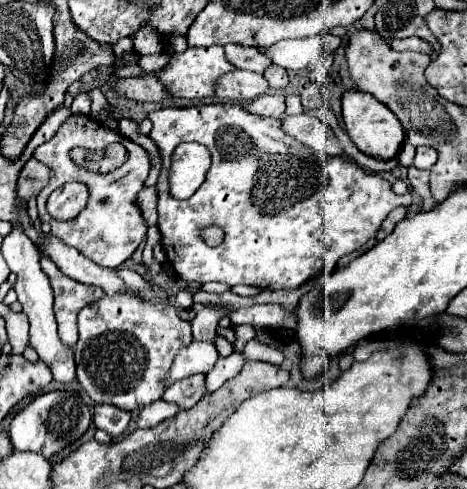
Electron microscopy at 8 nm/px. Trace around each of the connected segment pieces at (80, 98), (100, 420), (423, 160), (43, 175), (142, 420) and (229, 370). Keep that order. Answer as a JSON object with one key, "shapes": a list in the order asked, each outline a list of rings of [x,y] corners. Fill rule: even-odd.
{"shapes":[[[[78,93],[72,101],[72,113],[88,115],[88,107],[90,107],[90,97],[86,93]]],[[[96,405],[94,407],[94,425],[102,431],[106,431],[110,437],[118,439],[128,431],[130,425],[130,413],[122,411],[112,405]]],[[[418,147],[414,167],[418,169],[430,169],[438,161],[438,153],[434,147]]],[[[30,157],[18,177],[18,185],[16,185],[16,199],[26,207],[30,199],[34,199],[46,185],[48,179],[52,177],[52,171],[48,171],[48,167],[44,167],[38,159]]],[[[164,399],[148,405],[142,409],[142,413],[138,415],[138,427],[140,429],[148,429],[148,427],[154,427],[156,423],[162,423],[164,419],[176,415],[180,409],[174,405],[174,403],[168,403]]],[[[234,351],[230,357],[220,357],[214,365],[214,369],[206,375],[206,391],[214,391],[220,385],[224,385],[224,381],[232,379],[246,363],[246,357],[240,351]]]]}

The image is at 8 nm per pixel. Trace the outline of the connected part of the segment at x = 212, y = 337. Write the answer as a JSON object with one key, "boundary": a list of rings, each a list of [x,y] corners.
{"boundary":[[[226,307],[226,309],[202,309],[198,311],[198,315],[192,321],[192,337],[196,341],[216,341],[218,333],[218,325],[224,317],[228,317],[234,309]]]}

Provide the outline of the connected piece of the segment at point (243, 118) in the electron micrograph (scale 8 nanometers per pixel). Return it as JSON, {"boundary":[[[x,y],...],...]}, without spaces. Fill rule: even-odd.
{"boundary":[[[200,105],[200,107],[168,107],[168,109],[160,109],[160,111],[154,111],[148,115],[152,119],[152,131],[150,131],[150,137],[156,141],[156,145],[160,147],[160,153],[162,153],[162,173],[160,173],[160,179],[158,179],[158,229],[160,229],[160,235],[162,235],[162,247],[164,247],[164,253],[168,257],[168,261],[172,263],[172,269],[176,271],[176,275],[188,283],[208,283],[208,281],[220,281],[220,283],[226,283],[226,285],[254,285],[254,287],[260,287],[260,289],[296,289],[300,287],[302,283],[306,283],[310,277],[318,275],[320,271],[326,271],[326,273],[332,273],[336,261],[352,251],[356,251],[358,247],[362,247],[368,239],[372,239],[376,235],[376,231],[380,229],[382,221],[386,219],[386,215],[396,209],[398,205],[404,205],[408,207],[412,203],[412,197],[410,193],[406,195],[394,195],[390,191],[390,183],[374,173],[368,173],[364,171],[362,167],[358,167],[356,163],[350,163],[348,159],[344,157],[330,157],[330,155],[316,155],[316,151],[308,149],[306,145],[298,143],[296,139],[288,137],[284,131],[280,131],[280,119],[272,119],[272,117],[260,117],[260,115],[254,115],[254,113],[248,113],[244,107],[240,105]],[[182,141],[198,141],[202,145],[208,147],[210,155],[212,155],[212,167],[208,171],[208,177],[204,181],[204,185],[192,195],[192,199],[186,199],[186,201],[178,201],[170,195],[170,189],[168,189],[168,165],[170,165],[170,157],[174,153],[174,147],[180,145]],[[210,225],[216,225],[224,231],[224,241],[218,249],[210,249],[200,233],[210,227]]]}

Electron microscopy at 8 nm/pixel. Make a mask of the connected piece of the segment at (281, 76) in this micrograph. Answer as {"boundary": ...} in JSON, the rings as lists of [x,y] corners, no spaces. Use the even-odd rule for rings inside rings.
{"boundary":[[[270,65],[264,71],[264,77],[268,79],[268,83],[270,83],[272,89],[282,89],[282,87],[288,85],[288,73],[286,73],[286,69],[282,69],[278,65]]]}

